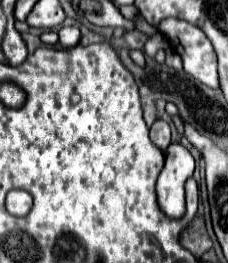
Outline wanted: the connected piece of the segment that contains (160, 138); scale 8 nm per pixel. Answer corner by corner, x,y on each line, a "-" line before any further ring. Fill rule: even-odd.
155,120
155,124
151,126
151,142
165,150
171,142
171,132
169,132
169,124
165,120

